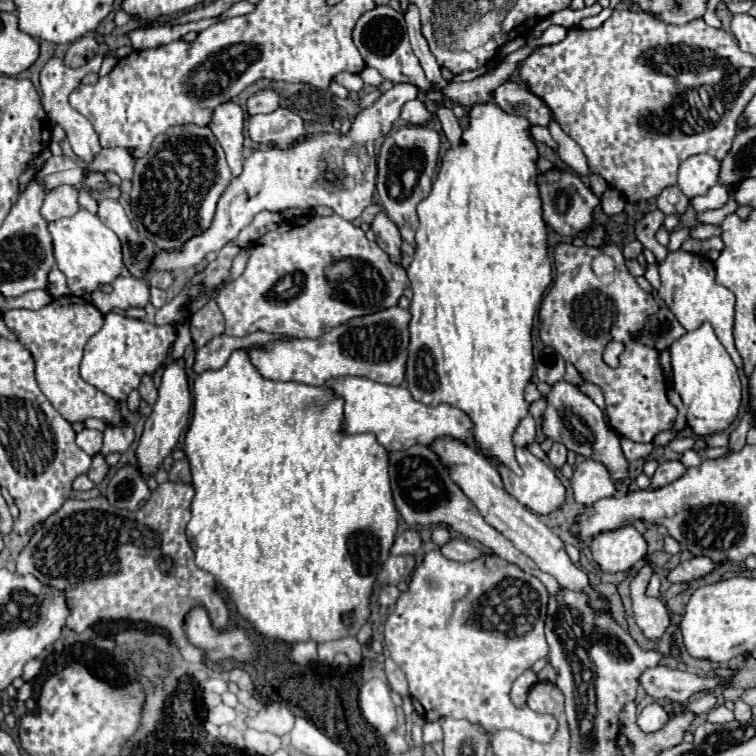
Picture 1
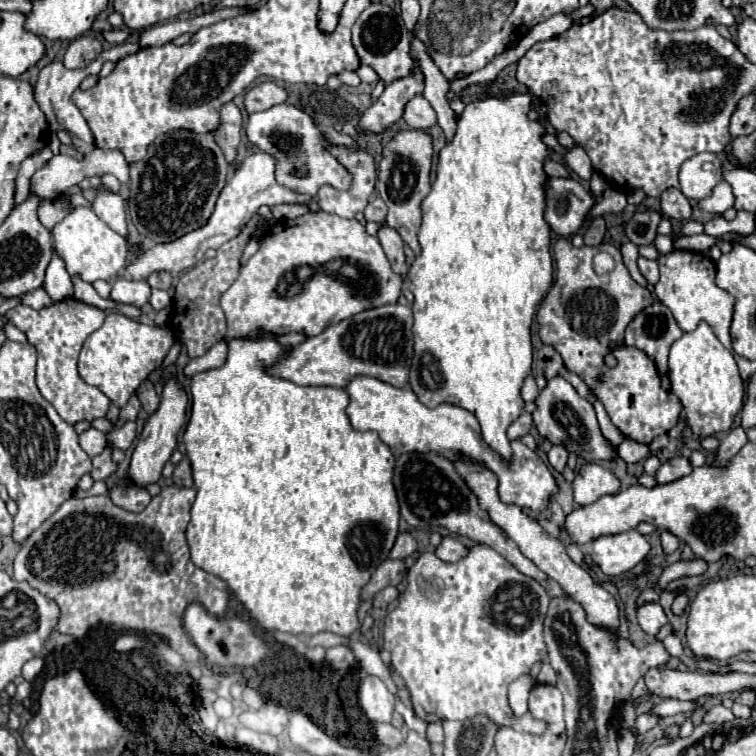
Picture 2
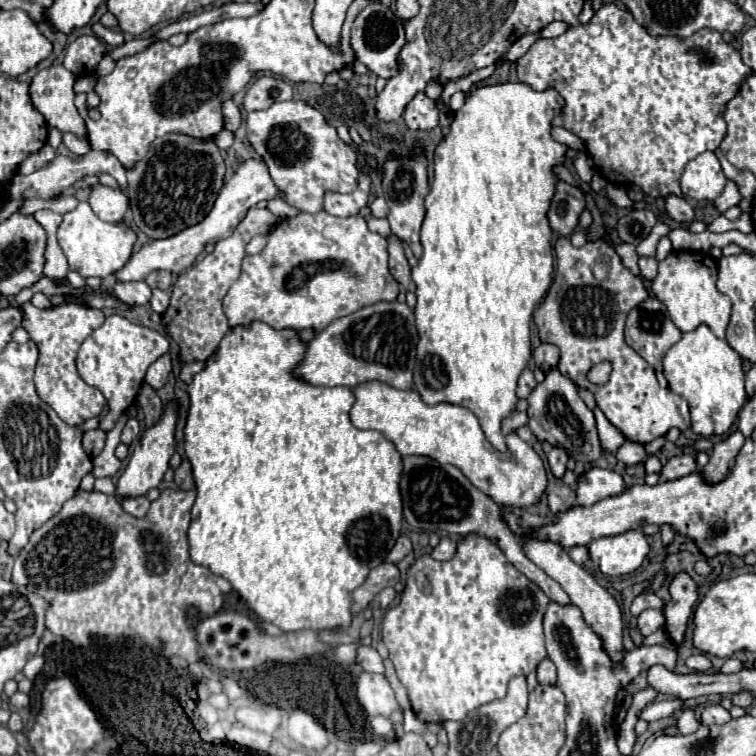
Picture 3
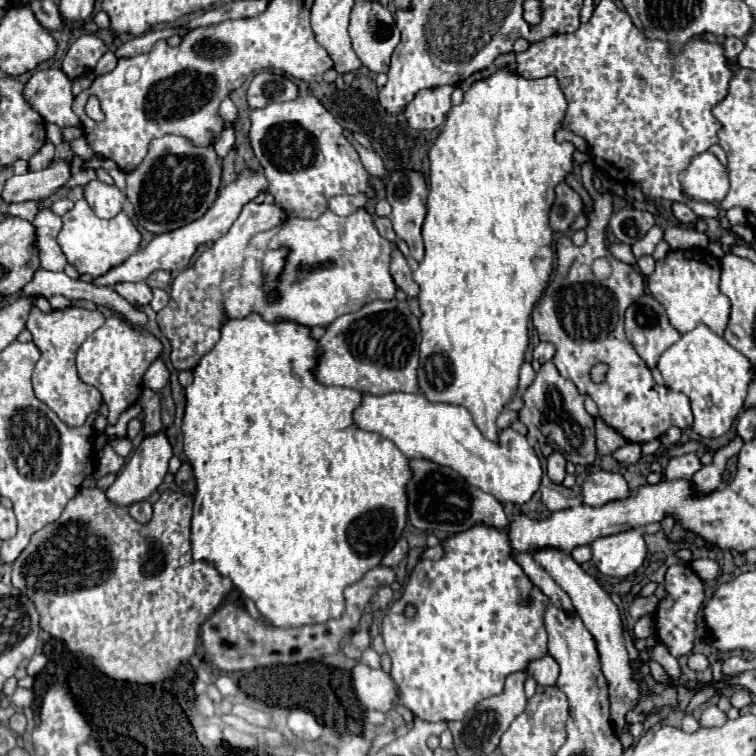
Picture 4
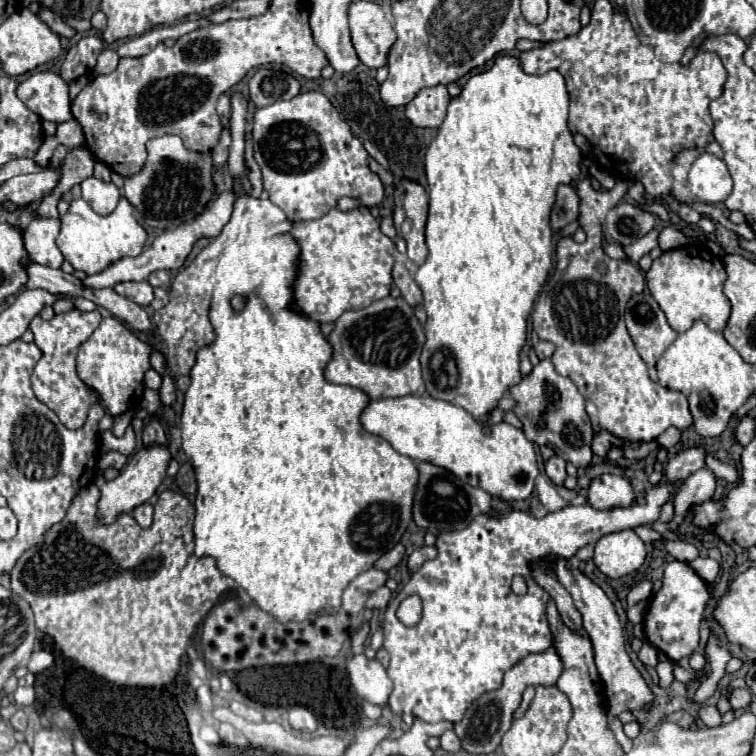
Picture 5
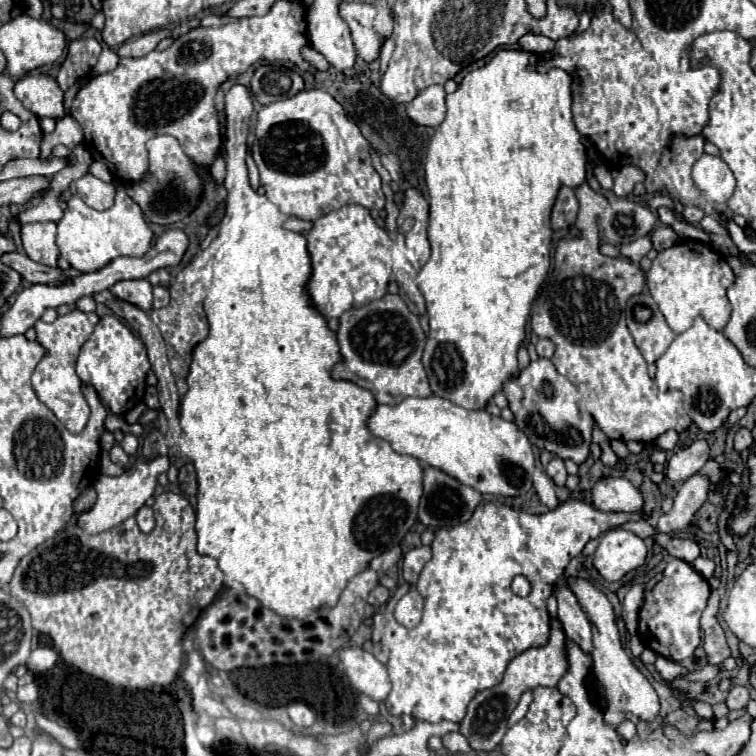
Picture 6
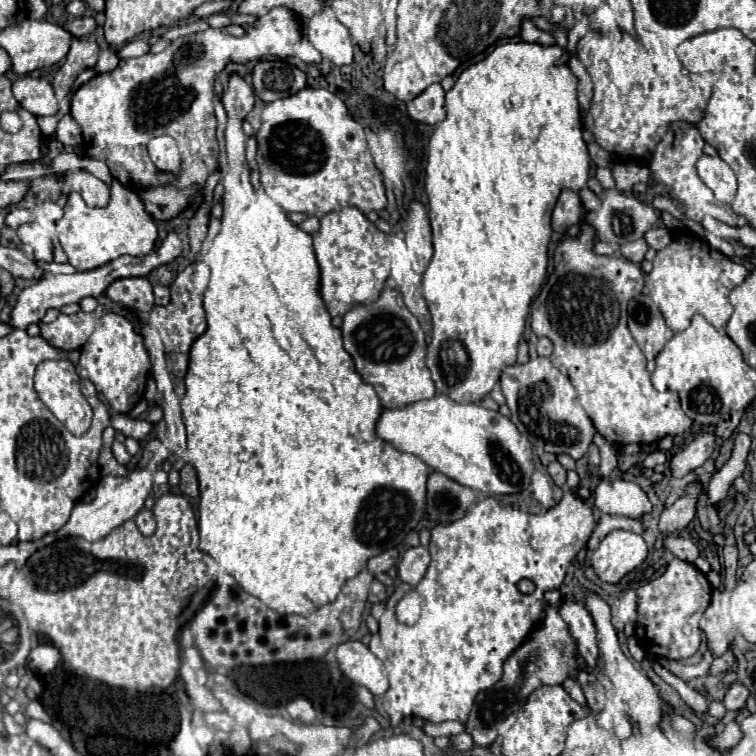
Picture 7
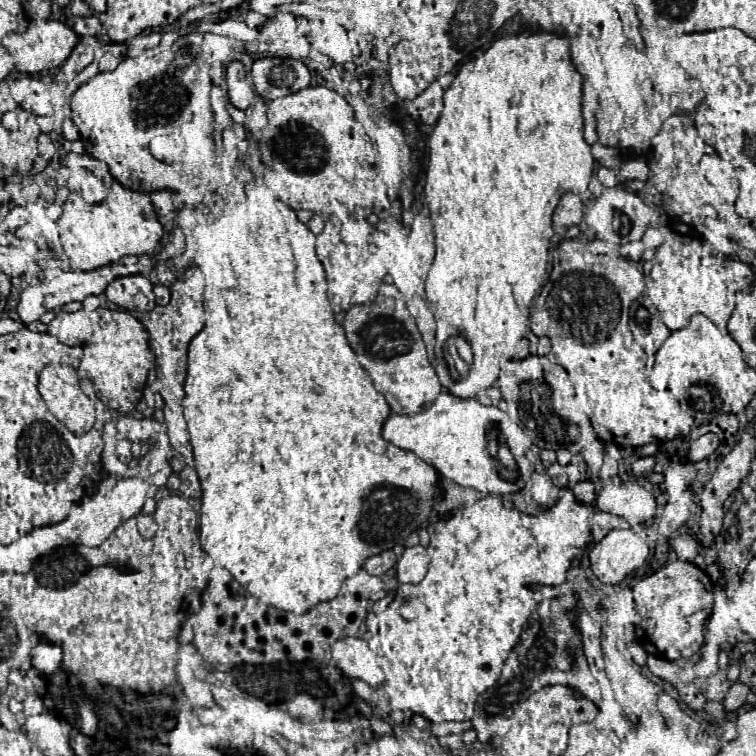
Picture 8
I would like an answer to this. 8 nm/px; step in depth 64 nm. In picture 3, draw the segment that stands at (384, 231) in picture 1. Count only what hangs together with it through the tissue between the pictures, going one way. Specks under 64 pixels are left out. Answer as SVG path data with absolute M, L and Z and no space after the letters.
M390 234L386 238L388 242L388 254L390 254L390 272L392 276L400 282L400 286L404 286L408 292L414 292L416 290L416 284L412 282L410 278L410 266L408 266L408 260L404 256L404 248L402 248L402 242L398 236Z

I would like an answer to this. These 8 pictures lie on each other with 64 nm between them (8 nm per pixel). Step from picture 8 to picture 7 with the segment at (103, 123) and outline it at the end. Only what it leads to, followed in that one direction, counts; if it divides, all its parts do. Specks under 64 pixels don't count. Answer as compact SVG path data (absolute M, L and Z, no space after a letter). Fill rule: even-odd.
M272 8L266 16L260 16L250 24L242 24L242 28L246 30L244 36L232 36L214 28L180 36L164 52L120 60L116 70L96 74L90 82L80 86L72 96L70 114L82 128L82 148L86 156L106 162L110 174L134 192L164 182L204 186L204 172L212 174L218 166L218 140L212 106L216 76L230 62L246 64L264 56L268 56L268 60L290 58L294 56L294 44L302 38L300 18L290 8ZM196 120L204 122L204 130L200 130L200 134L204 134L206 146L200 154L190 156L186 154L186 130L190 128L190 122ZM154 132L156 136L178 136L176 140L184 148L182 176L178 180L172 180L174 176L166 172L158 172L148 158L146 144Z

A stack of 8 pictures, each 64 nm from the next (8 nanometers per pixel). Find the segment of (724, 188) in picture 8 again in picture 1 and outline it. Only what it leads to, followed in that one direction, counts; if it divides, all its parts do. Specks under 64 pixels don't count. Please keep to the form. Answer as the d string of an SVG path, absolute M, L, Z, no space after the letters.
M708 154L690 156L680 164L678 170L678 188L688 196L706 194L714 184L718 184L720 162Z

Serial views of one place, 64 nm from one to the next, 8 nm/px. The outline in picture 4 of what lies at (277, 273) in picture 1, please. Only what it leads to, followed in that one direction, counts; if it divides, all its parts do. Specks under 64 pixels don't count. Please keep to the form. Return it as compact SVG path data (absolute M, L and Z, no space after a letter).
M360 208L358 212L354 212L346 218L336 216L330 210L326 210L318 218L298 218L298 216L288 218L268 244L268 250L276 250L276 248L288 250L286 266L284 266L284 272L280 272L280 276L278 276L278 286L274 292L276 300L270 302L270 292L264 286L264 272L260 268L260 262L248 258L244 264L240 282L224 294L224 310L226 310L228 318L236 320L236 318L244 318L244 316L256 312L264 320L274 322L274 324L288 320L288 322L296 322L296 324L308 326L308 328L328 326L332 320L336 320L342 314L356 312L364 304L374 302L374 300L392 300L396 294L396 284L388 270L392 244L378 234L378 230L372 224L370 214L364 208Z

